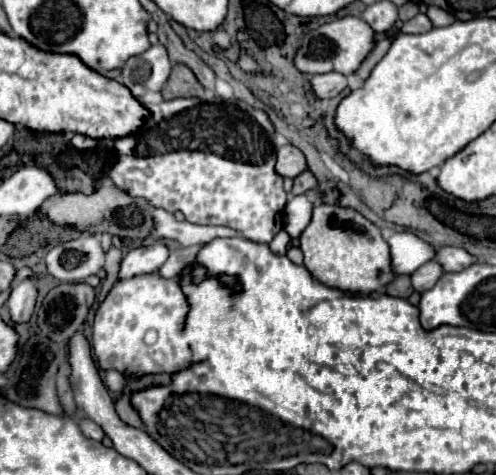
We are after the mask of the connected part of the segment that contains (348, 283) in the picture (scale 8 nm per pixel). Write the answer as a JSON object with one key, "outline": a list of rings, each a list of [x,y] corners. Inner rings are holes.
{"outline":[[[328,204],[314,206],[312,222],[300,236],[300,248],[304,252],[304,266],[324,286],[370,294],[382,290],[396,278],[392,274],[388,242],[382,238],[380,228],[352,208]]]}

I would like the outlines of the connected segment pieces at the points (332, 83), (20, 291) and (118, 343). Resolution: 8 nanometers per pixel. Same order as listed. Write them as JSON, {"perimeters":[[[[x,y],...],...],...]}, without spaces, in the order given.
{"perimeters":[[[[328,72],[328,74],[316,74],[312,76],[312,88],[318,98],[334,98],[348,86],[348,78],[344,74]]],[[[32,278],[22,280],[20,284],[16,284],[12,288],[12,294],[8,298],[8,310],[14,322],[28,322],[32,312],[34,312],[34,304],[38,298],[38,290]]],[[[160,272],[140,274],[128,280],[116,280],[108,296],[100,302],[94,324],[92,324],[92,354],[102,370],[118,370],[124,378],[140,380],[144,374],[176,374],[196,362],[188,344],[180,342],[180,332],[184,330],[184,318],[188,316],[188,298],[180,290],[180,276],[162,278]]]]}

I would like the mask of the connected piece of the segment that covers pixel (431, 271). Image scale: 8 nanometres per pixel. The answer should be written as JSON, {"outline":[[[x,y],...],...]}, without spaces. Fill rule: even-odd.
{"outline":[[[430,260],[430,262],[426,262],[424,266],[420,266],[414,274],[412,274],[412,286],[414,286],[414,290],[418,290],[418,292],[426,292],[426,290],[430,290],[436,282],[438,282],[438,278],[444,274],[444,270],[442,270],[442,266],[436,262],[436,260]]]}

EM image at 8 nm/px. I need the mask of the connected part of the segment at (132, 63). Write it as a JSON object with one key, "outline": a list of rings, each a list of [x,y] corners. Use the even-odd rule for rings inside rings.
{"outline":[[[150,46],[144,54],[132,56],[122,68],[122,84],[130,88],[136,98],[142,98],[150,90],[162,90],[170,76],[170,60],[164,46]]]}

